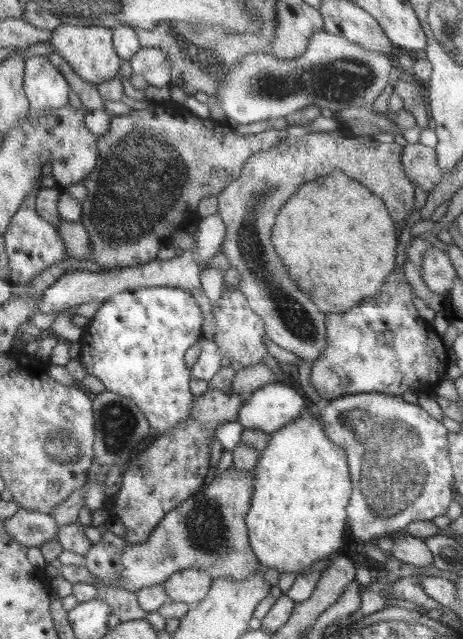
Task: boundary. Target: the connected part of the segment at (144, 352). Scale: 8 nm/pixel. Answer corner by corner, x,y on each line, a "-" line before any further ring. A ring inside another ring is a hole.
161,286
126,290
102,303
90,320
77,333
77,343
81,345
77,360
87,369
87,373
101,380
105,391
131,398
160,436
179,423
183,424
189,418
195,400
190,392
189,383
193,378
191,370
185,365
185,354
203,336
203,313
193,295
181,288

